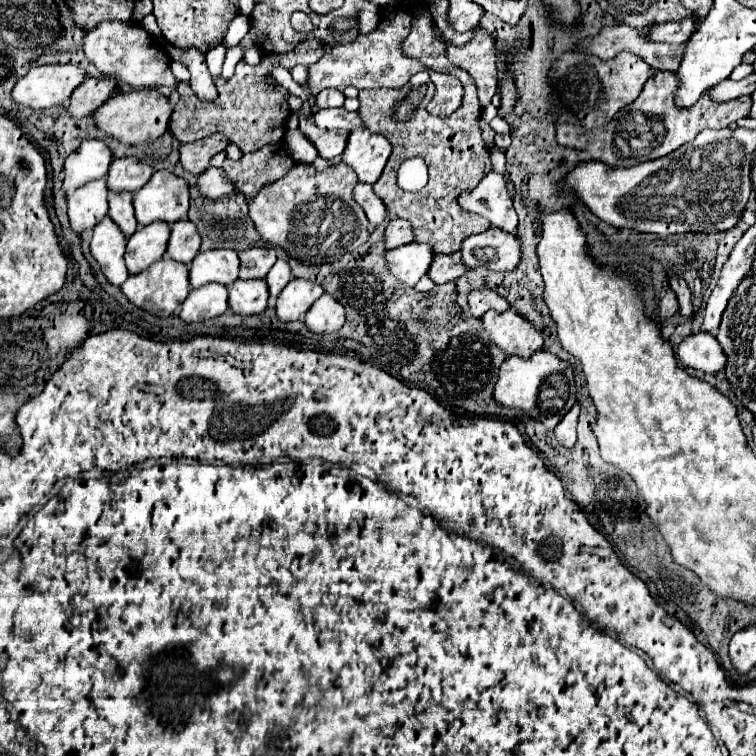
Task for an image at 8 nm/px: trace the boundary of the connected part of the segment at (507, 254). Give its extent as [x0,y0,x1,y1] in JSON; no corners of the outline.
[462,226,520,272]

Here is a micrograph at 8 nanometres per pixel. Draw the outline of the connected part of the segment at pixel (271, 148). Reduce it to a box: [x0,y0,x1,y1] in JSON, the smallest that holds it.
[224,144,294,200]

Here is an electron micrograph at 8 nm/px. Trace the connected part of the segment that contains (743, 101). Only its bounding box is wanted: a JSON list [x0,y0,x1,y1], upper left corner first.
[554,72,752,166]

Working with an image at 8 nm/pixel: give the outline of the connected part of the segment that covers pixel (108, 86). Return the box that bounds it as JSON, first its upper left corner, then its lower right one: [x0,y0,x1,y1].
[70,78,116,118]

